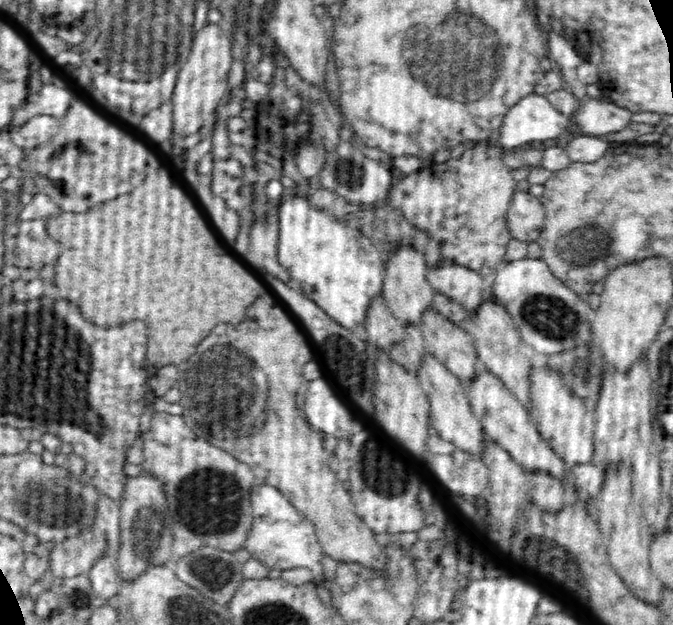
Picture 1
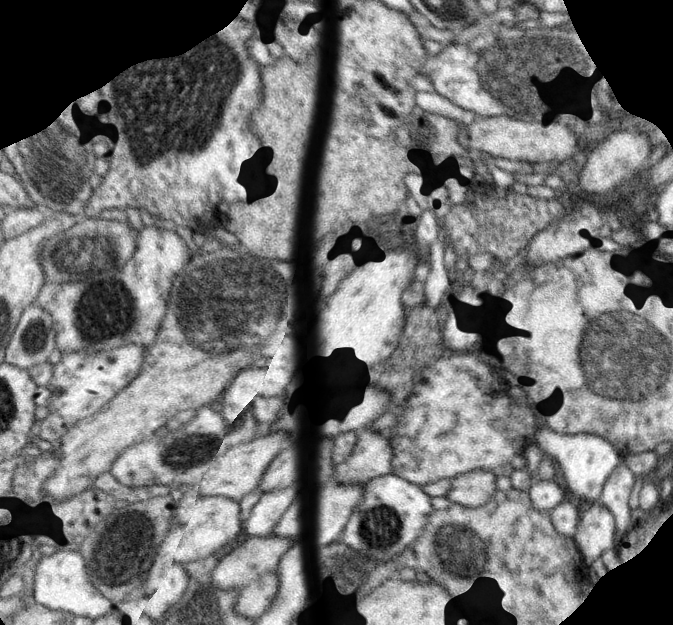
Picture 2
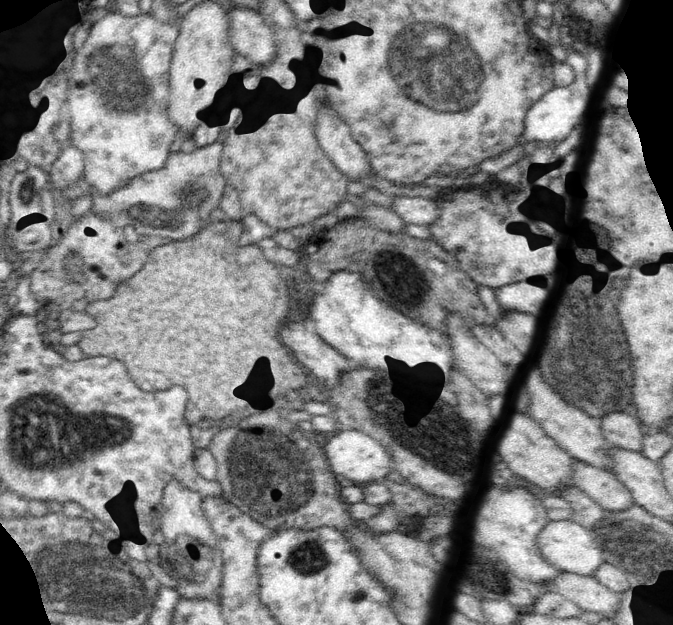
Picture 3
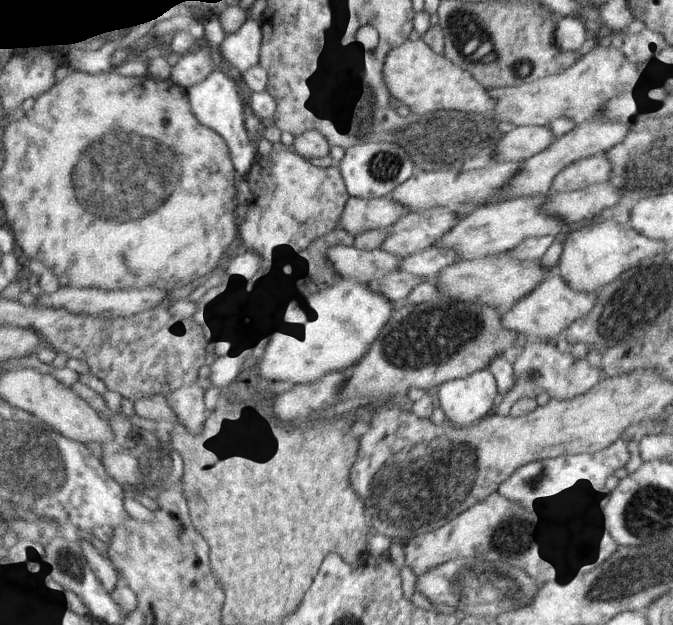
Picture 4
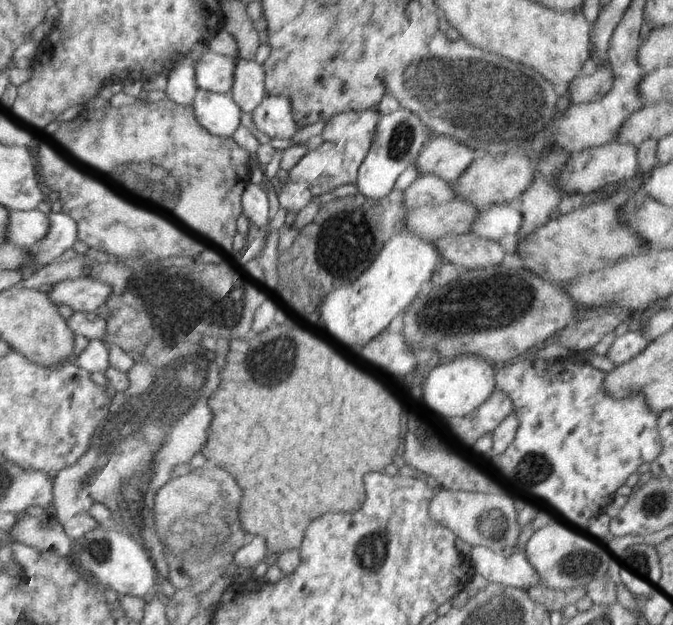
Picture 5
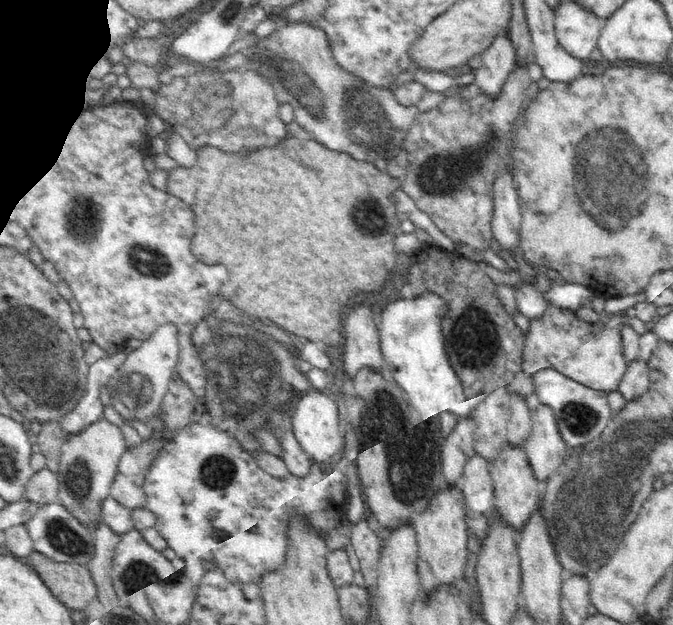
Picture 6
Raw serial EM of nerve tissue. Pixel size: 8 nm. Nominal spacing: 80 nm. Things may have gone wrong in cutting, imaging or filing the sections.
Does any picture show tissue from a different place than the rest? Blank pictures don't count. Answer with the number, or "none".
none

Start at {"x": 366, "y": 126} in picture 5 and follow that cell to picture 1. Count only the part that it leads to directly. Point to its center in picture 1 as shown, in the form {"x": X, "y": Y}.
{"x": 462, "y": 201}

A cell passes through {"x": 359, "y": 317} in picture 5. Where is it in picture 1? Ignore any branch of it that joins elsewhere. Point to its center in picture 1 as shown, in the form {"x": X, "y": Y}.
{"x": 339, "y": 270}

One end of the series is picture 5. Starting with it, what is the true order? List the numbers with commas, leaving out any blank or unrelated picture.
5, 6, 3, 4, 2, 1

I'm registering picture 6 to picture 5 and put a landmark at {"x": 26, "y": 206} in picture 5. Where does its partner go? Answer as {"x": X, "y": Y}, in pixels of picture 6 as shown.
{"x": 602, "y": 48}

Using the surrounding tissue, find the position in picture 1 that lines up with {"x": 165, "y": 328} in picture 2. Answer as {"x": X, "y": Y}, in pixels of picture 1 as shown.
{"x": 242, "y": 459}

